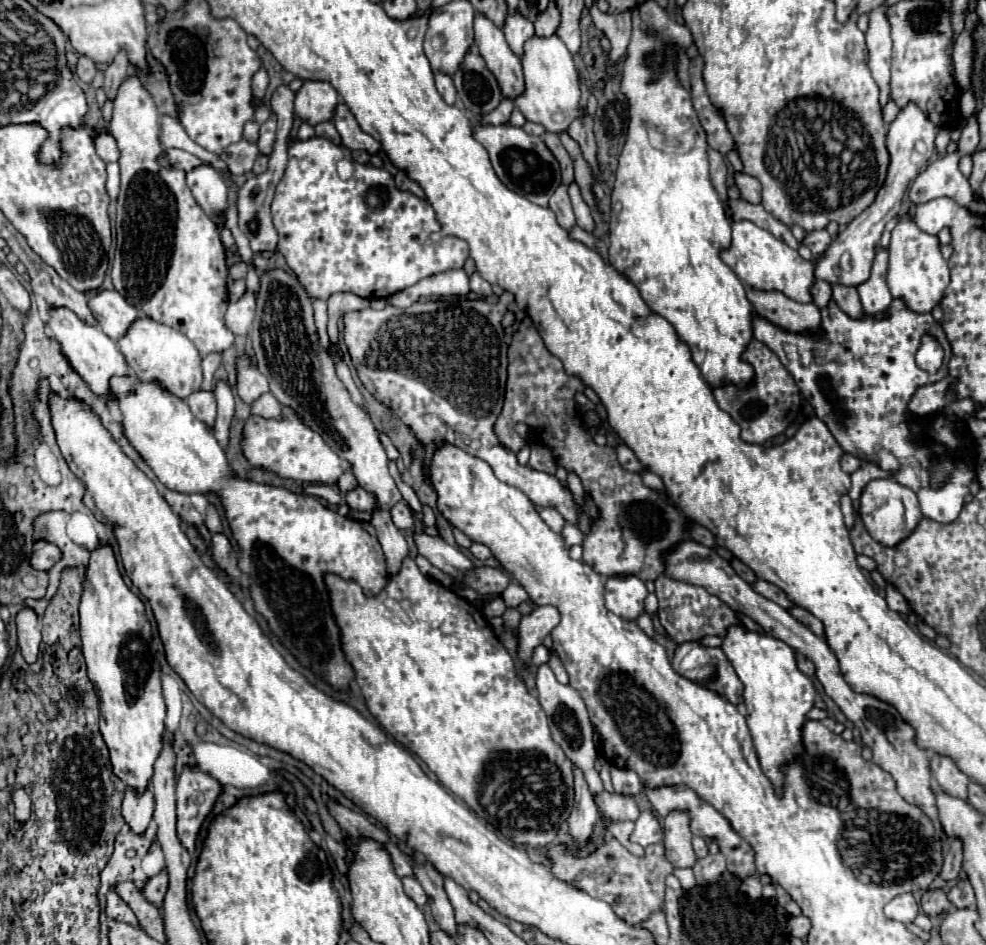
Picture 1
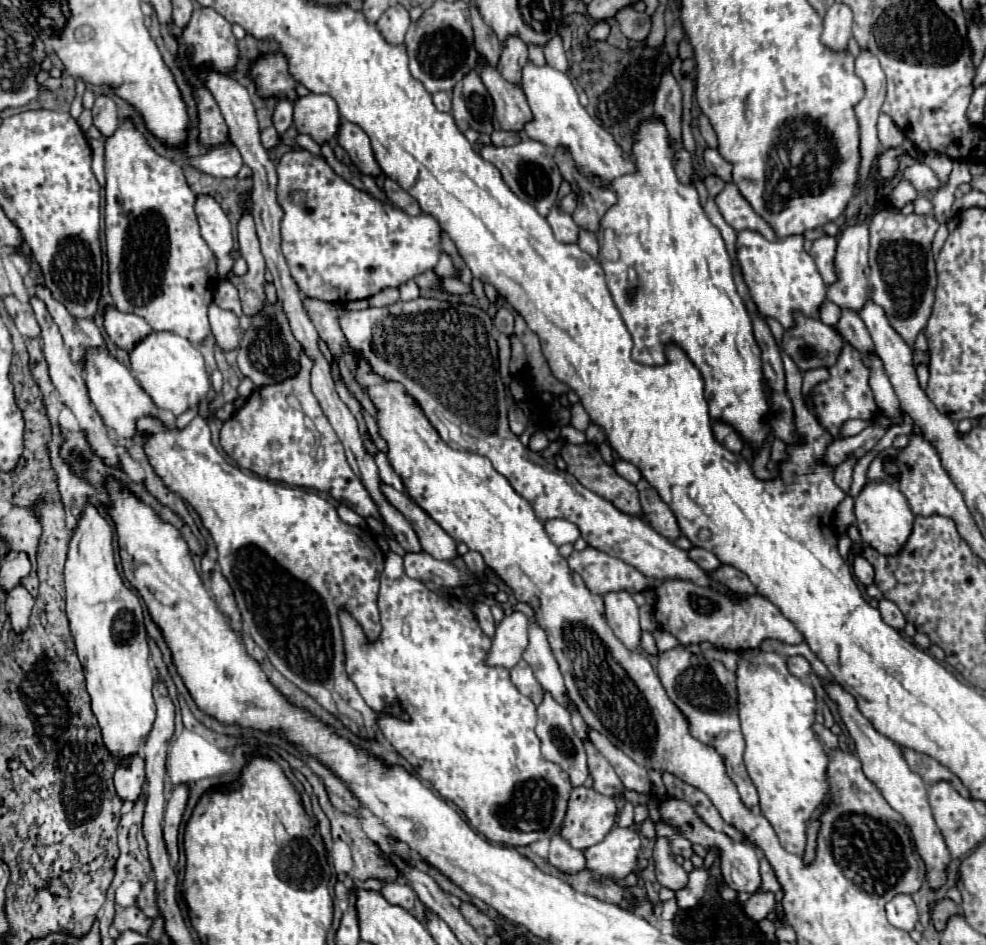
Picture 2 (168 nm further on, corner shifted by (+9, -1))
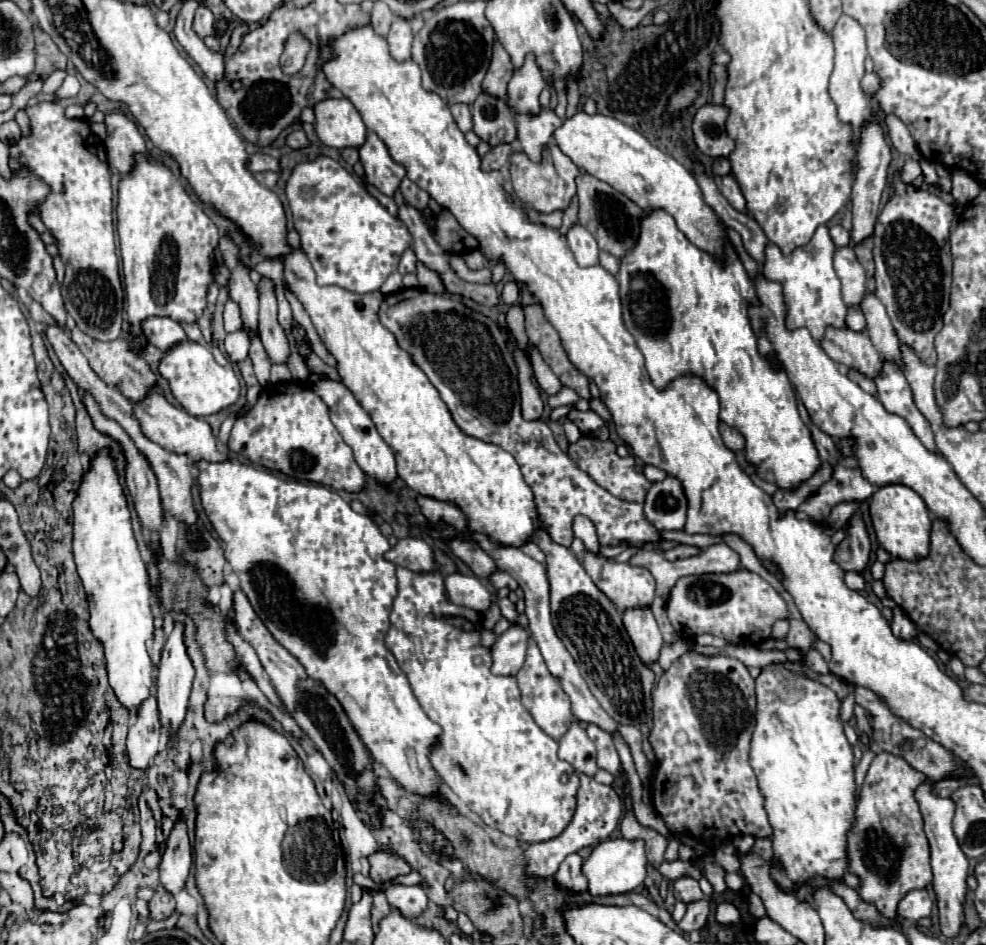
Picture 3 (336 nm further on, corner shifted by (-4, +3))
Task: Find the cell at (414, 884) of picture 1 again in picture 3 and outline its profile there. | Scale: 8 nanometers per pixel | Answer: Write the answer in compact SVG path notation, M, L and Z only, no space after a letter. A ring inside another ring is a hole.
M389 886L385 890L385 896L391 906L399 908L403 916L415 918L427 908L427 894L421 886Z

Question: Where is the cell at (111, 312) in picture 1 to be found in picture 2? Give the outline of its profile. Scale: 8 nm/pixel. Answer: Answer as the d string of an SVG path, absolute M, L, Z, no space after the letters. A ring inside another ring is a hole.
M110 306L104 314L104 328L106 328L110 340L118 348L124 348L124 350L132 350L148 334L154 332L144 318L140 318L136 314L122 314L114 306Z

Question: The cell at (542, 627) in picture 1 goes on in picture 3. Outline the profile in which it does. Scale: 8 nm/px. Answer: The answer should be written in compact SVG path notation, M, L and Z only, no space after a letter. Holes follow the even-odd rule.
M513 624L507 632L503 632L497 638L497 642L491 648L493 650L491 672L501 676L515 676L525 662L527 646L529 646L527 628Z

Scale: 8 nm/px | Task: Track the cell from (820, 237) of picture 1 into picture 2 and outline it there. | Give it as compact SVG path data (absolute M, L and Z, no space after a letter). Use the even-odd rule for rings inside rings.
M824 236L814 240L814 246L810 250L810 256L814 258L822 280L830 286L836 282L836 270L834 270L834 256L836 256L836 238Z

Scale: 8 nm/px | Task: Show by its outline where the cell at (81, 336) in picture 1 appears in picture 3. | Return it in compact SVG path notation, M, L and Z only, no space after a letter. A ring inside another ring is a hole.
M151 390L151 394L147 394L147 398L143 398L143 402L133 402L133 418L139 422L143 434L159 444L161 448L169 450L169 452L177 452L177 454L189 454L193 456L193 460L209 460L209 462L221 462L225 460L225 454L217 452L215 446L215 436L211 434L211 428L207 422L187 414L183 408L173 406L163 394Z

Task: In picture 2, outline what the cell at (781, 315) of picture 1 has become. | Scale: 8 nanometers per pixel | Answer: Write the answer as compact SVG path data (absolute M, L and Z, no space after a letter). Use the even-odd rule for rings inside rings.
M796 312L794 320L796 326L784 334L782 346L800 372L834 366L844 346L842 336L818 318L806 318Z

